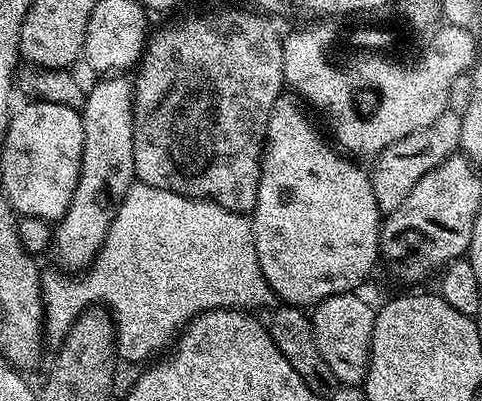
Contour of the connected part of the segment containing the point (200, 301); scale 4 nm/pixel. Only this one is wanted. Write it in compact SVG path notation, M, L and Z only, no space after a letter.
M138 181L132 183L129 193L125 193L109 225L109 233L105 233L103 247L92 263L78 273L54 270L48 275L46 272L41 279L46 342L52 345L62 343L80 313L89 307L102 305L110 311L111 320L115 322L118 358L128 359L131 363L142 364L162 352L184 326L202 311L270 308L277 299L261 273L251 220L246 214L230 211L207 199L190 199Z

